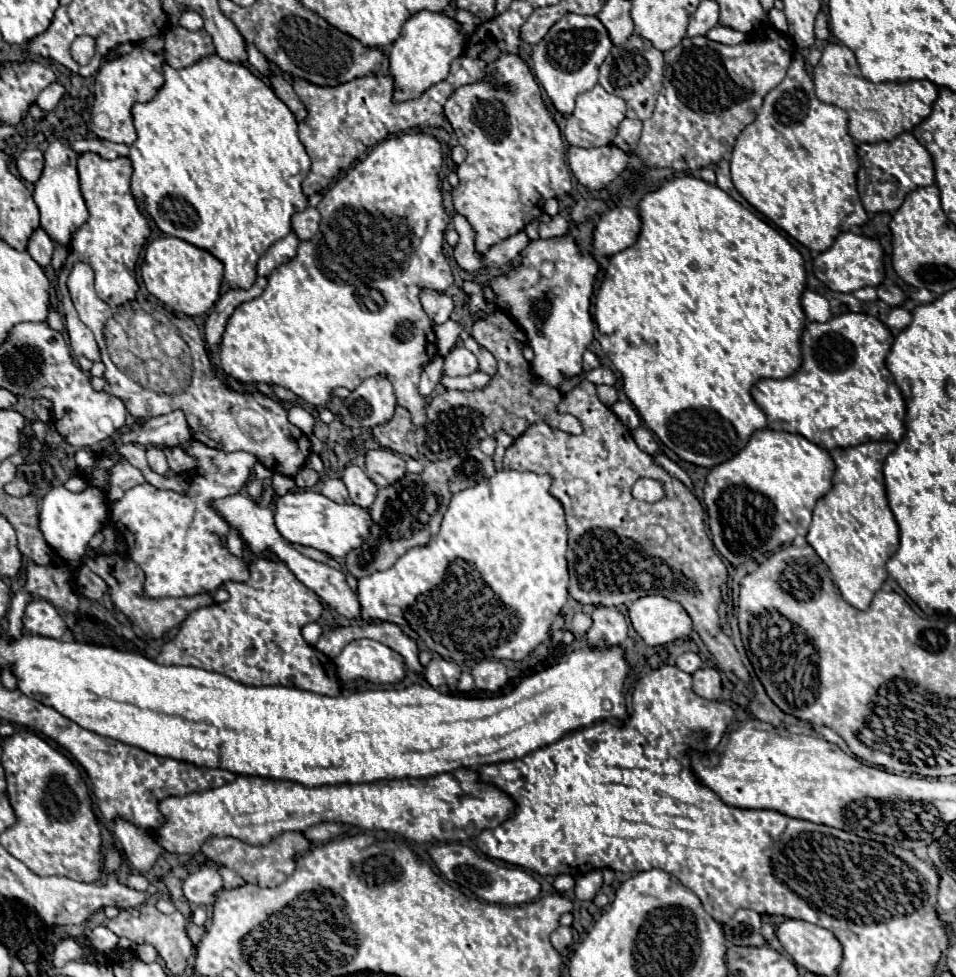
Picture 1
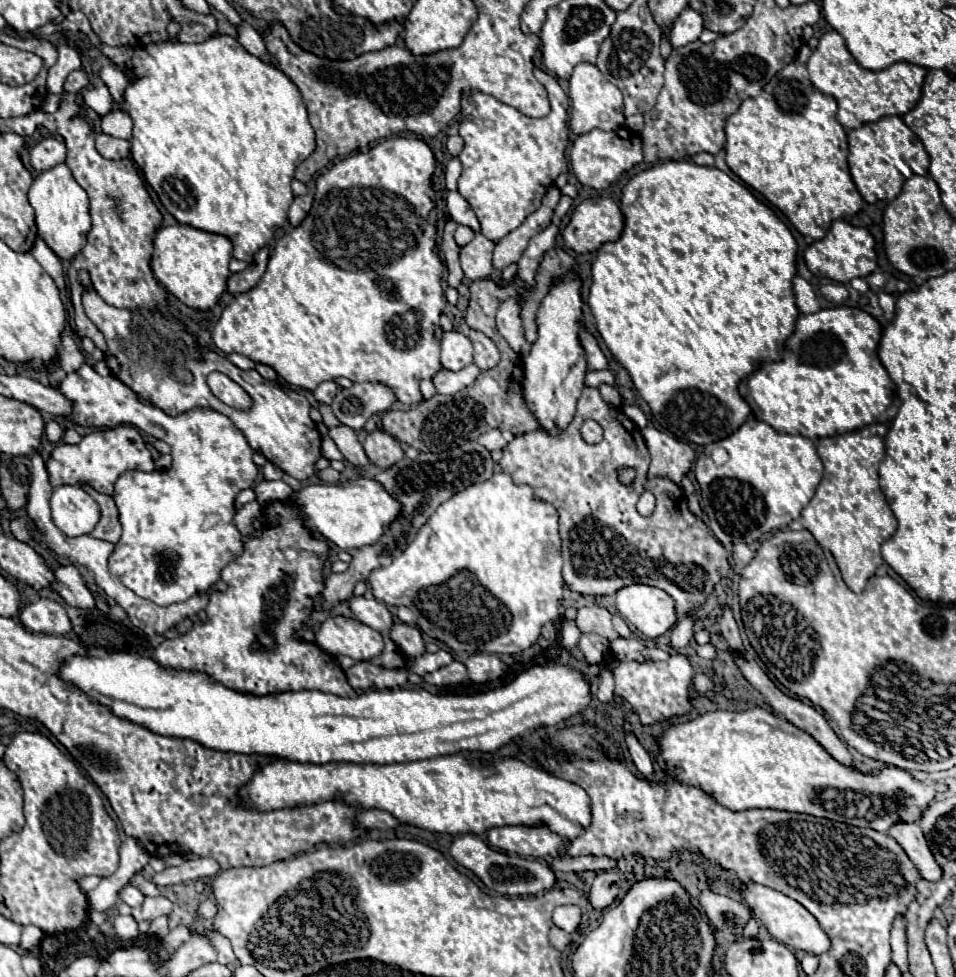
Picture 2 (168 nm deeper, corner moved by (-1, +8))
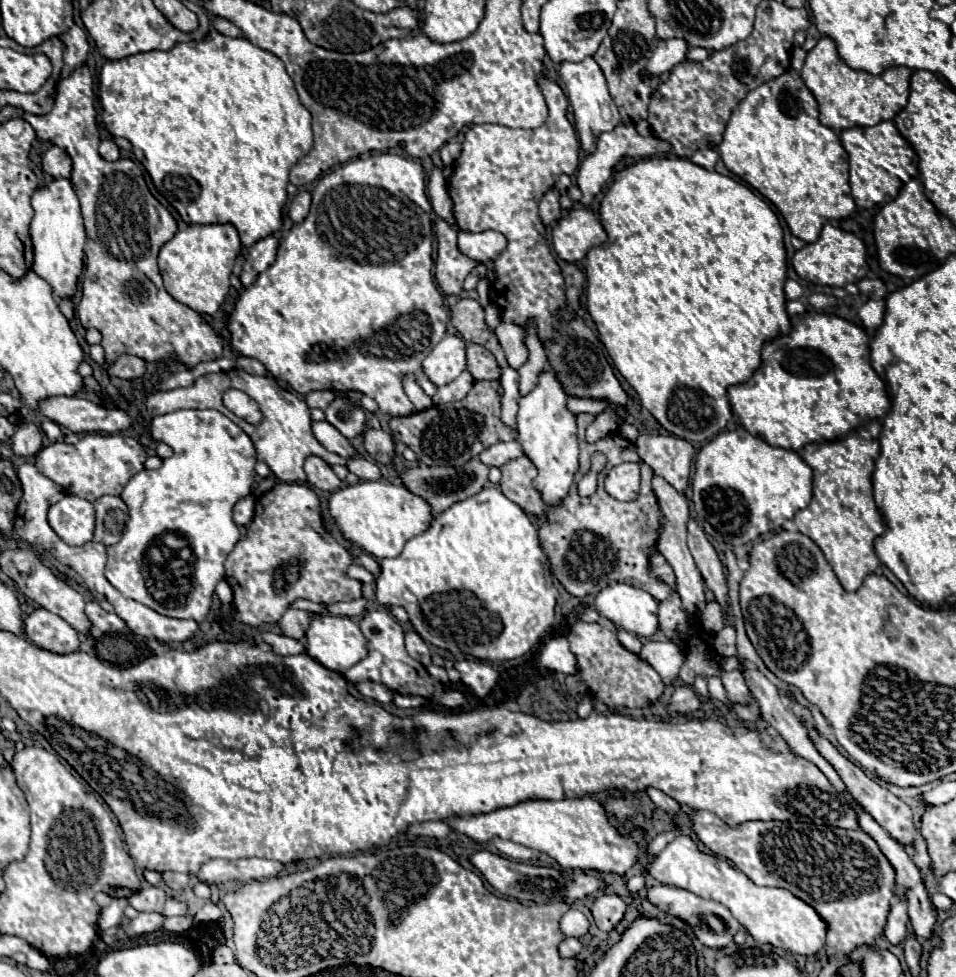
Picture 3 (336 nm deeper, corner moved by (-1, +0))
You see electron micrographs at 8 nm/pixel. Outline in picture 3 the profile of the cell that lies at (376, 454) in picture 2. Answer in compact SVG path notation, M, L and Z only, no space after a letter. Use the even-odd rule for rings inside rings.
M366 430L364 432L364 448L368 456L372 456L380 464L388 464L394 456L394 442L390 434L384 430Z

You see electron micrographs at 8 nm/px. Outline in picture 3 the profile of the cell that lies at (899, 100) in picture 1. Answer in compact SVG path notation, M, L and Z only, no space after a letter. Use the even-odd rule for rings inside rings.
M824 36L806 54L800 76L818 102L820 122L834 130L846 130L852 126L876 126L882 120L892 120L908 102L912 70L906 66L892 66L876 76L864 70L852 70L838 56L834 40Z

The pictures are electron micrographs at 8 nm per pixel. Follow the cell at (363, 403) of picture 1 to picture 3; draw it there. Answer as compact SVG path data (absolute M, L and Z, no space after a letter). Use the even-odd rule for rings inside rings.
M336 398L324 412L326 412L326 420L340 434L344 434L348 440L352 440L354 436L362 434L364 422L366 422L366 414L364 414L364 410L360 406L352 404L350 400Z

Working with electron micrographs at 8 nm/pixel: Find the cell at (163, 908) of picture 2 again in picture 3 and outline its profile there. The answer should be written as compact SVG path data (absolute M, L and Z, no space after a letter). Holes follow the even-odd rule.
M148 886L142 888L140 892L132 894L128 898L128 902L138 910L138 912L162 912L164 910L164 902L166 902L166 892L162 888L156 886Z

